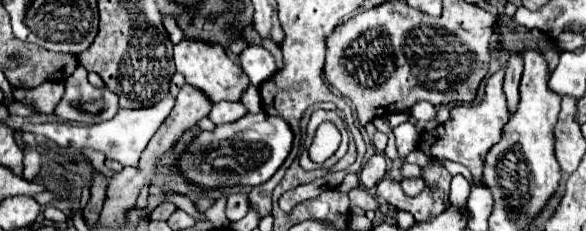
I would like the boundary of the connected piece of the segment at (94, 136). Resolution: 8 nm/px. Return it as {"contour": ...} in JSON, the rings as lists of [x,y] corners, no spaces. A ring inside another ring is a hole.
{"contour":[[[167,95],[165,99],[161,99],[159,103],[155,103],[153,107],[143,107],[143,109],[121,109],[111,121],[99,123],[99,125],[87,125],[87,127],[77,127],[77,125],[67,125],[67,123],[43,123],[43,125],[33,125],[31,131],[45,135],[47,139],[55,141],[61,149],[65,151],[73,151],[79,153],[83,147],[91,147],[91,149],[99,149],[103,151],[107,157],[117,159],[123,165],[129,167],[139,167],[139,157],[145,151],[149,139],[155,135],[155,131],[161,127],[161,123],[167,119],[167,115],[173,109],[175,99],[171,95]]]}

